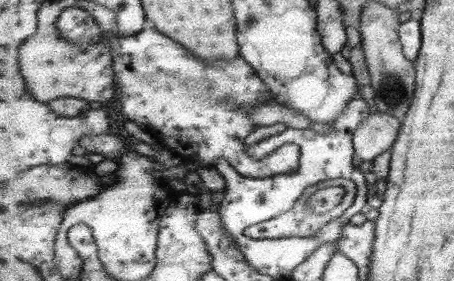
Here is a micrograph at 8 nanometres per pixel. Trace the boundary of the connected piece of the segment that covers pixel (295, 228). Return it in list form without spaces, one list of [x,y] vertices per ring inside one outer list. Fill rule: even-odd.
[[[336,178],[336,179],[329,179],[324,180],[314,185],[309,186],[303,191],[303,194],[299,197],[299,200],[296,202],[296,205],[287,212],[280,214],[277,218],[272,218],[271,220],[267,220],[265,222],[261,222],[261,224],[254,224],[245,230],[245,236],[249,236],[249,238],[255,238],[255,240],[259,239],[277,239],[277,238],[291,238],[291,237],[300,237],[300,238],[309,238],[317,235],[325,224],[329,224],[332,220],[339,218],[345,214],[346,210],[349,210],[351,206],[353,206],[358,188],[353,180],[348,178]],[[329,187],[343,187],[346,190],[346,194],[344,195],[344,199],[341,201],[341,204],[330,210],[330,212],[326,212],[325,214],[317,214],[313,212],[310,208],[308,208],[308,202],[311,198],[312,194],[319,192],[319,190],[323,190],[324,188]]]

